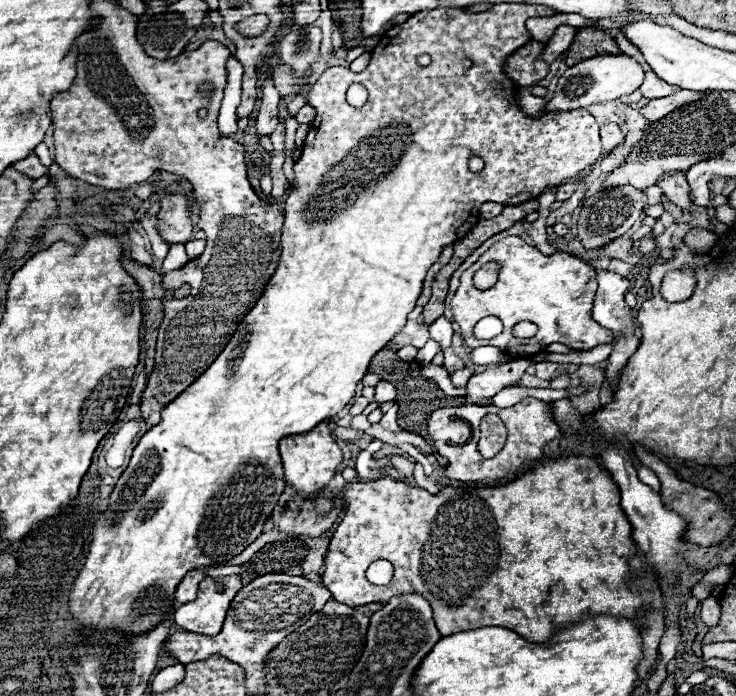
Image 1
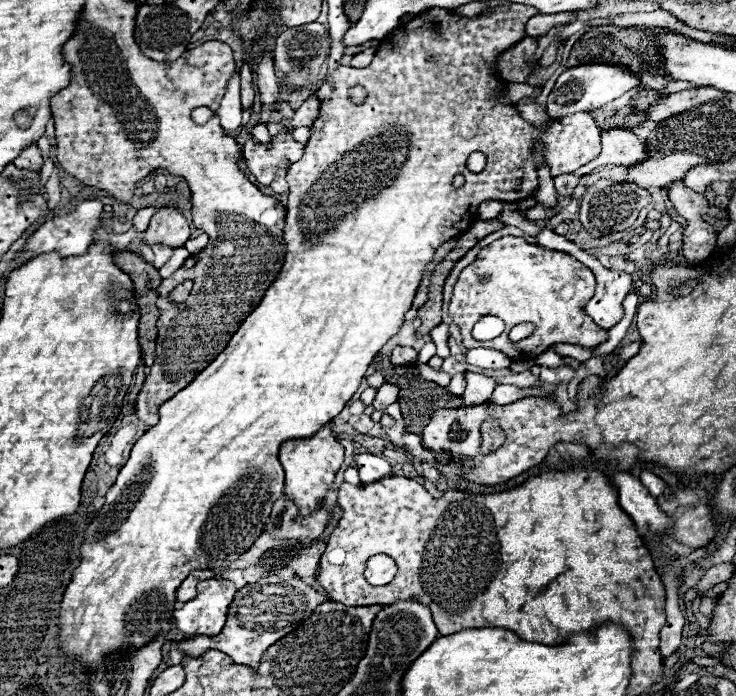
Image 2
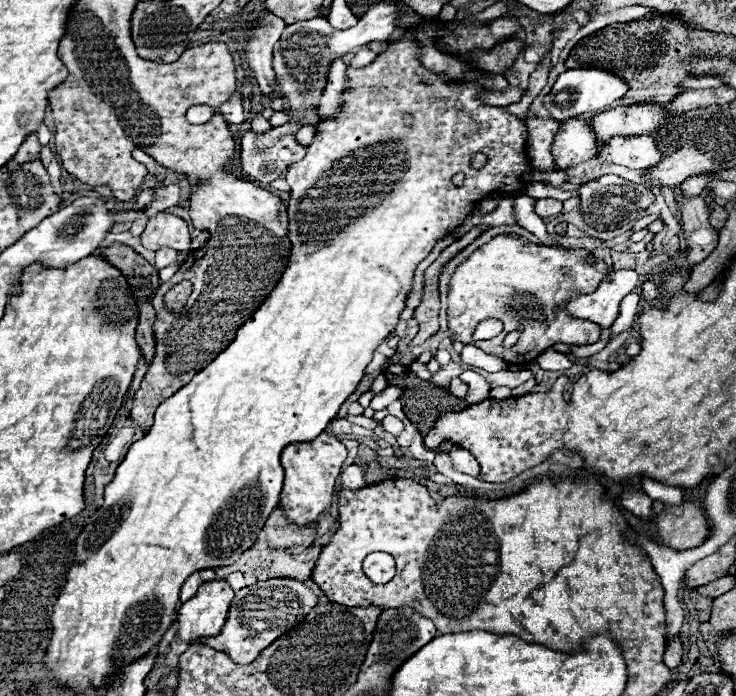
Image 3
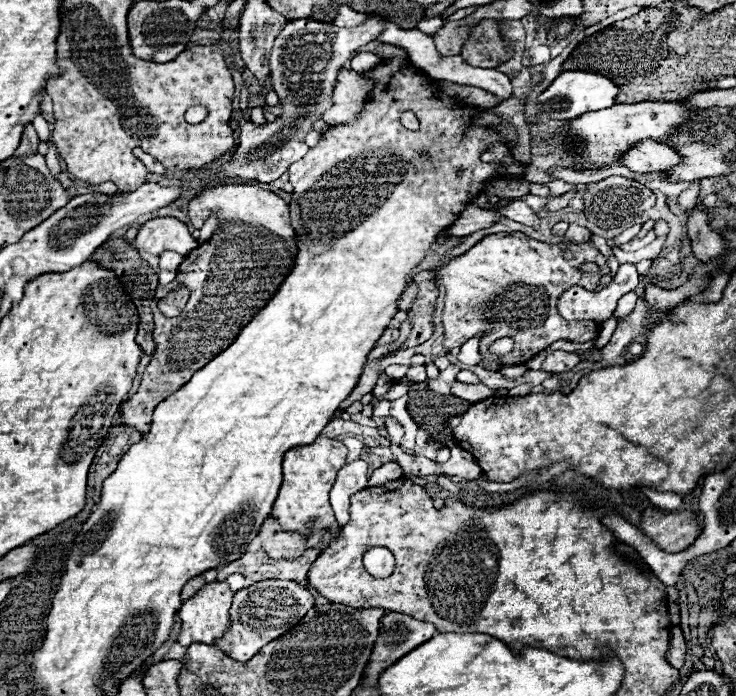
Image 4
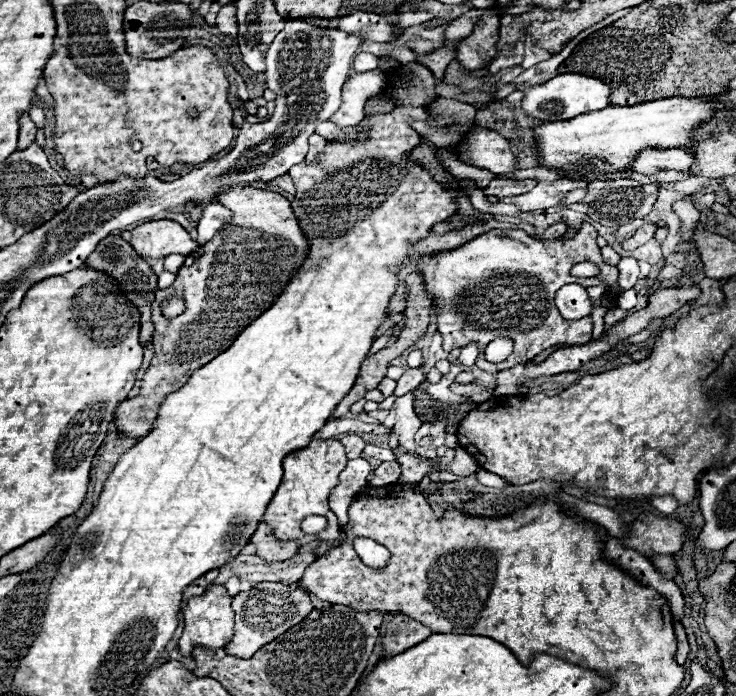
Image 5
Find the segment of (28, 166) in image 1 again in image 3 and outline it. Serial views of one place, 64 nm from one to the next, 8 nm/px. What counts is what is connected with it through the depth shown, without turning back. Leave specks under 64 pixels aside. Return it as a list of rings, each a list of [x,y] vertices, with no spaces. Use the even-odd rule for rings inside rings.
[[[28,134],[28,136],[26,136],[26,140],[22,142],[20,150],[16,152],[14,160],[24,164],[24,162],[32,162],[32,160],[38,160],[38,154],[40,154],[40,142],[38,142],[36,134]]]

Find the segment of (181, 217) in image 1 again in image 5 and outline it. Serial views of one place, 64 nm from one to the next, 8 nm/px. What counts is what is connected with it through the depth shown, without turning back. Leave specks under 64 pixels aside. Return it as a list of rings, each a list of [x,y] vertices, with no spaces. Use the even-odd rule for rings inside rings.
[[[172,220],[144,222],[132,230],[132,248],[142,258],[164,258],[168,254],[188,256],[198,248],[198,242],[188,236],[188,232]]]

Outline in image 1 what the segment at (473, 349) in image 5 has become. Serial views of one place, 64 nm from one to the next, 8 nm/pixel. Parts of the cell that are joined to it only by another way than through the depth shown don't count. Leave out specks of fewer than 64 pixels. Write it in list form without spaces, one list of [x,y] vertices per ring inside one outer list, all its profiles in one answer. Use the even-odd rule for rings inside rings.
[[[480,346],[470,352],[470,360],[472,364],[478,364],[478,366],[498,364],[502,363],[501,354],[502,351],[494,346]]]

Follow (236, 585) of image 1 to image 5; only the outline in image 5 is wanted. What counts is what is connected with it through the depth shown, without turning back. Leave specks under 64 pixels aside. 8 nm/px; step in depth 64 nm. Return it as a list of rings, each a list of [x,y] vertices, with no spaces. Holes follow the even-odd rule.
[[[210,586],[202,596],[190,598],[186,602],[186,608],[182,610],[182,614],[184,614],[184,632],[182,632],[182,638],[178,642],[180,654],[184,658],[192,656],[192,650],[196,646],[204,646],[208,650],[218,650],[218,648],[226,646],[226,642],[234,634],[234,610],[230,608],[230,602],[232,602],[232,598],[228,596],[224,586]]]

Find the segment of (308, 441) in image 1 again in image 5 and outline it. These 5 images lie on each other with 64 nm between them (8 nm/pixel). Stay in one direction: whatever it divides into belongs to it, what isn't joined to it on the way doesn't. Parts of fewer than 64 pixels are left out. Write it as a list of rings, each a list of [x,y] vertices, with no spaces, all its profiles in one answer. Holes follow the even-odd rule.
[[[312,440],[306,448],[296,450],[284,458],[284,478],[266,506],[264,522],[274,530],[274,536],[280,542],[296,542],[300,546],[308,542],[336,542],[340,540],[340,530],[338,530],[338,518],[328,506],[330,492],[338,486],[338,476],[346,468],[346,452],[344,446],[338,440]],[[320,514],[326,516],[328,526],[320,534],[304,534],[300,530],[300,524],[306,516]]]

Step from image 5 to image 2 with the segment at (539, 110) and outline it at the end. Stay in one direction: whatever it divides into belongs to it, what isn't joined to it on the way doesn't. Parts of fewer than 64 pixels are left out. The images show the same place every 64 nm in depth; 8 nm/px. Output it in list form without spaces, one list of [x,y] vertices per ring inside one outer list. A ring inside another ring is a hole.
[[[590,64],[590,66],[568,68],[556,80],[556,86],[548,96],[546,112],[554,120],[568,116],[568,114],[576,114],[576,112],[590,112],[594,108],[600,108],[600,106],[620,98],[628,90],[636,88],[636,84],[638,84],[636,74],[630,74],[628,70],[622,70],[622,68],[612,66],[612,64]]]

